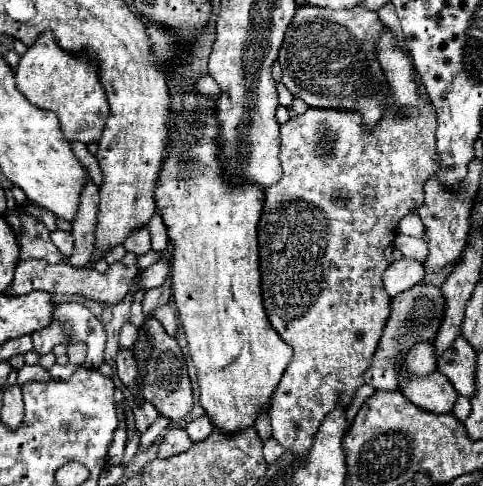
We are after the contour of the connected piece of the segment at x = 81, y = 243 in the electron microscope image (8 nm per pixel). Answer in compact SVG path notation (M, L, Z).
M87 177L81 199L79 199L79 209L73 221L73 239L75 239L75 249L69 259L69 265L73 267L83 267L89 263L93 245L95 245L95 225L97 225L97 205L99 205L99 189L93 183L91 177Z

